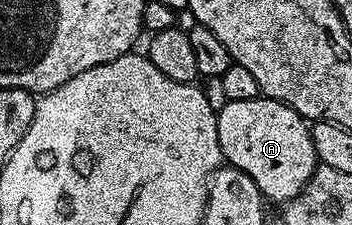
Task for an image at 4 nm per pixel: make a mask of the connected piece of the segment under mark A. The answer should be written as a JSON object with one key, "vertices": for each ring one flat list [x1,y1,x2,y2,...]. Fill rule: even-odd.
{"vertices":[[271,97,228,101,218,110,217,135,224,162,239,168,257,185,268,202,292,201,317,167,311,125,293,107]]}

